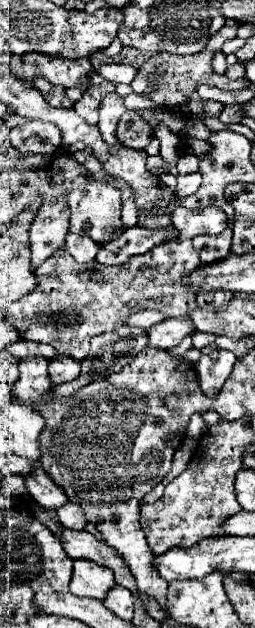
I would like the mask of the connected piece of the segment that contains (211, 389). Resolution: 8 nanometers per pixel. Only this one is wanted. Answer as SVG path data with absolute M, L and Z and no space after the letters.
M224 349L216 351L216 355L214 351L208 355L202 355L202 359L196 363L196 369L200 375L200 385L206 395L212 397L218 393L218 389L224 385L226 377L230 375L234 361L236 357Z

